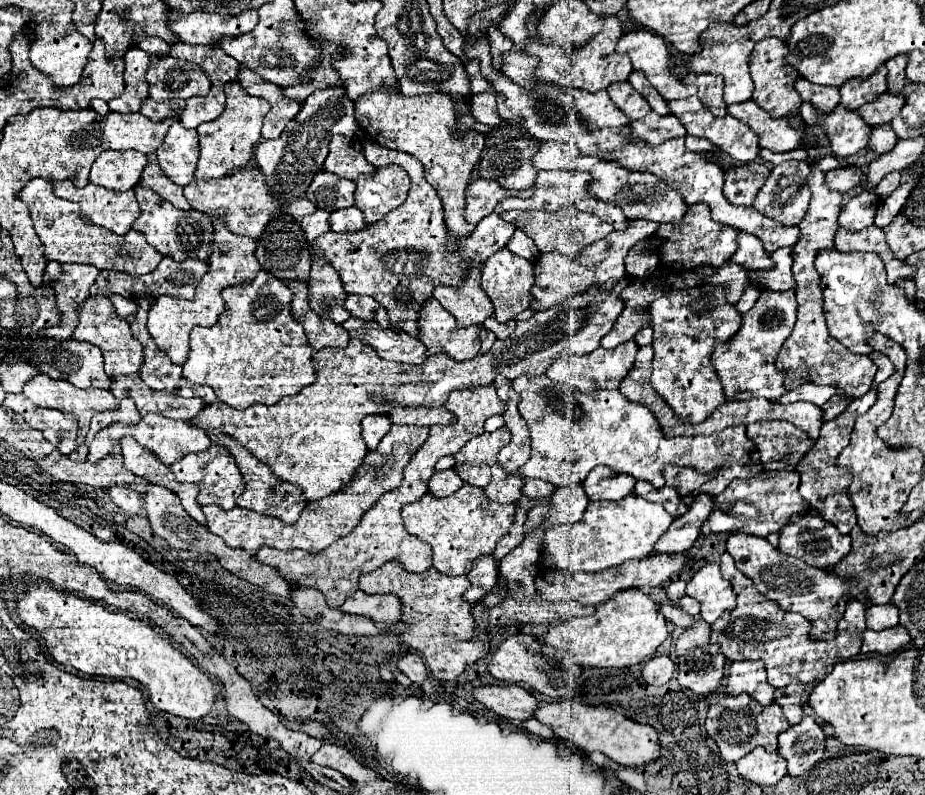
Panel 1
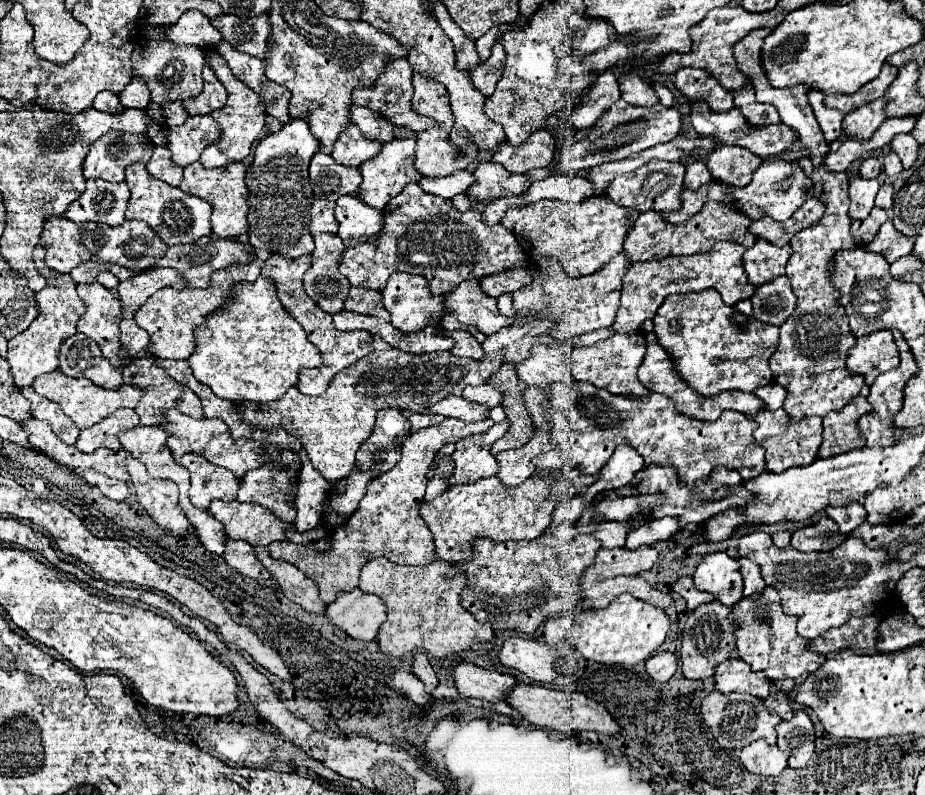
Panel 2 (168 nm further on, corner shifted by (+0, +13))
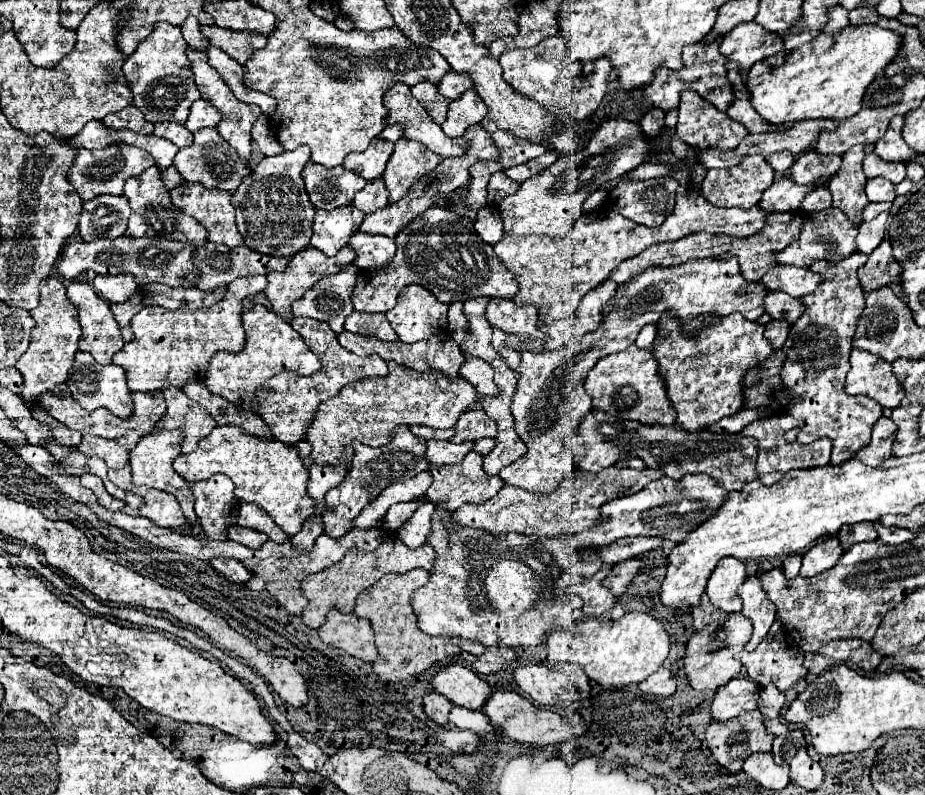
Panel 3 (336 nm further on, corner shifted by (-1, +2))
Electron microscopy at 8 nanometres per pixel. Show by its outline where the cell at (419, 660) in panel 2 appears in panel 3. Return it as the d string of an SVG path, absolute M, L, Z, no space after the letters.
M440 693L424 695L424 711L438 725L444 725L448 721L450 709L452 709L452 703L448 703L448 699L444 699L444 695L440 695Z

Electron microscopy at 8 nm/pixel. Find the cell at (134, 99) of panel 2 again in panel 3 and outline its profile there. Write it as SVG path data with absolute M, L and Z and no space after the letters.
M128 105L118 113L106 115L104 123L108 127L116 127L116 129L124 127L124 129L132 129L138 133L152 133L152 129L154 129L154 123L148 123L144 119L144 115L140 115L140 109L136 109L134 105Z

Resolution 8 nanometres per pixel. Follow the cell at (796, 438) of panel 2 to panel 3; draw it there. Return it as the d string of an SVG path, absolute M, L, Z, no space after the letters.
M770 415L766 419L756 419L750 425L744 427L746 435L752 435L760 441L758 449L758 463L756 463L756 471L760 473L760 479L764 485L774 485L776 481L780 481L784 477L786 471L790 469L808 469L808 467L822 467L830 463L830 451L832 451L832 441L830 439L816 439L816 443L808 443L808 445L800 445L800 443L786 443L784 441L784 433L788 429L792 429L794 419L790 423L790 417L784 415Z

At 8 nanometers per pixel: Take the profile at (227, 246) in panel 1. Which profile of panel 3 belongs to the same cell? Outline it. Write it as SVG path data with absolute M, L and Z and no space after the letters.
M266 275L236 279L228 285L224 299L212 307L196 311L168 311L164 307L144 307L132 317L134 341L124 345L114 363L126 369L132 391L156 391L162 387L182 387L188 381L204 379L210 357L216 351L240 351L244 347L242 301L266 289Z

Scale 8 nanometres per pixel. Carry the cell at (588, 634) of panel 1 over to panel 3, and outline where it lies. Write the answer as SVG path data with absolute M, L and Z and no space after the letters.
M630 611L616 621L588 619L572 629L552 631L546 639L550 665L558 661L568 661L580 665L590 679L600 685L624 687L628 683L640 683L652 671L658 671L670 649L670 635L664 625L644 611Z

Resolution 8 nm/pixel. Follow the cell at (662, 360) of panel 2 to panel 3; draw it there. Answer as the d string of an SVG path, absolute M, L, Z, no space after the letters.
M666 313L658 323L660 335L652 347L658 363L658 375L666 385L668 399L678 413L678 425L686 431L702 431L722 417L734 415L744 407L740 379L748 367L756 367L770 353L772 347L764 339L764 325L746 321L740 313L720 317L720 321L704 329L696 339L680 333L678 317Z

